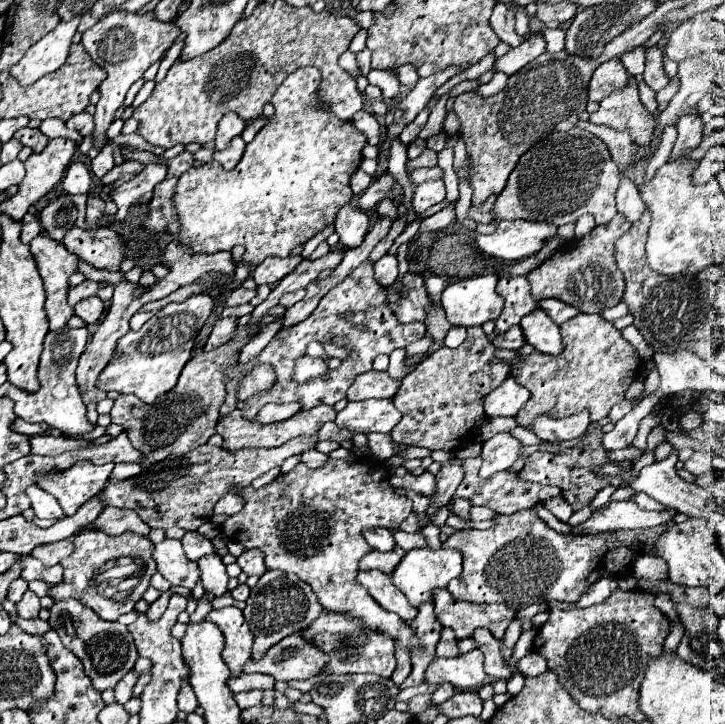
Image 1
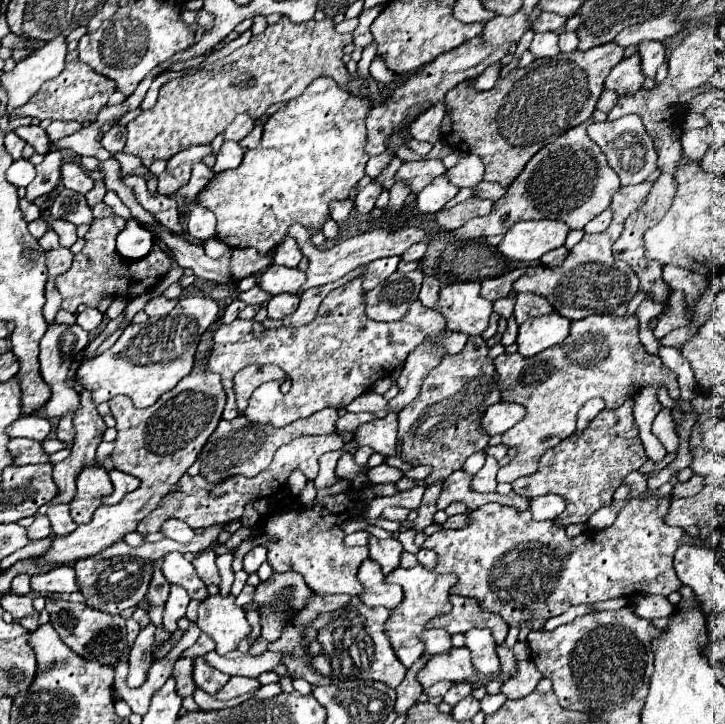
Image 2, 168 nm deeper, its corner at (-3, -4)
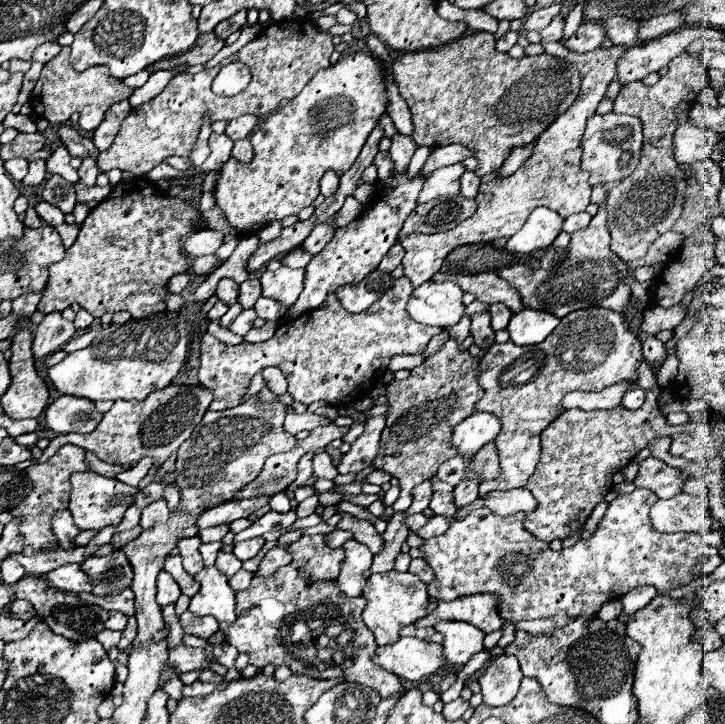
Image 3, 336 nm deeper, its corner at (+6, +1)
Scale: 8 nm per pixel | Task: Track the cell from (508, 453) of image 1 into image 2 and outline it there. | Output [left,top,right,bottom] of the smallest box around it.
[472,457,500,493]

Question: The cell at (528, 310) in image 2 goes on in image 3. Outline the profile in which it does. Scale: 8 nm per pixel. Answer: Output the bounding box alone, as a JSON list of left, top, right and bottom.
[431,272,523,312]

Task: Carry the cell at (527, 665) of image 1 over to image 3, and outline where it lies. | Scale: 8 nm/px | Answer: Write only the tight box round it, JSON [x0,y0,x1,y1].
[477,654,523,708]

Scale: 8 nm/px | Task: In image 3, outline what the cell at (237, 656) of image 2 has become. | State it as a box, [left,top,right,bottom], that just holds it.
[169,646,209,672]

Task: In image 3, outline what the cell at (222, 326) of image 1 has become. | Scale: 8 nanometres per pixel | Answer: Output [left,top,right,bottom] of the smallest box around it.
[231,310,257,336]

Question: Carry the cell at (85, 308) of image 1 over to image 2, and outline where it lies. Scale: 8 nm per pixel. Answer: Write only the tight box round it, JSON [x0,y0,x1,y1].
[78,307,104,331]

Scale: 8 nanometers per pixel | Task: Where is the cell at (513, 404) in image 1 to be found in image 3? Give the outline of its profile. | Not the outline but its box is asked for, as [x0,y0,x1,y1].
[451,412,501,460]

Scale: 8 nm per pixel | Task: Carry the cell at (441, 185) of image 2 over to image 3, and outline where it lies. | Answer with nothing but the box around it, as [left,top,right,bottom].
[419,162,465,204]

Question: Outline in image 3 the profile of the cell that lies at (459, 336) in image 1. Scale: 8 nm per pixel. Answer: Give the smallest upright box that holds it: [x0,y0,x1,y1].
[423,330,449,358]

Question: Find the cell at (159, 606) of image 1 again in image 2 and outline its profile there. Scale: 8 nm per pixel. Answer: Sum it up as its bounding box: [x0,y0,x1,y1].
[126,625,156,687]

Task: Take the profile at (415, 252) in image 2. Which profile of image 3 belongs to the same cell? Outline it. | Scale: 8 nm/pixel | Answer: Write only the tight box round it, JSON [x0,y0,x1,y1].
[379,244,405,272]

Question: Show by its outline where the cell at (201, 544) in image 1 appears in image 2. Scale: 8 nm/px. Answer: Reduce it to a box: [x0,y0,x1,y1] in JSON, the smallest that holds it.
[162,521,196,543]

